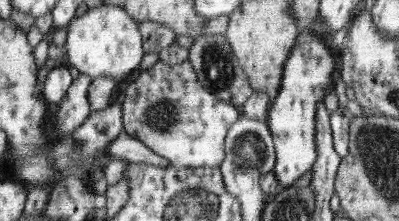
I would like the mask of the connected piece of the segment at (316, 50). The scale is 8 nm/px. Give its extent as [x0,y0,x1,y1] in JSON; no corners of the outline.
[267,33,336,188]

